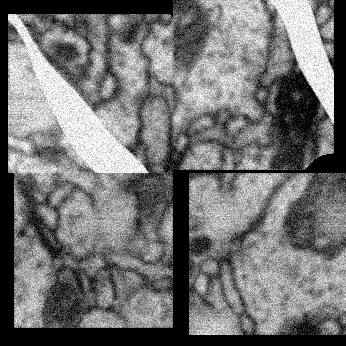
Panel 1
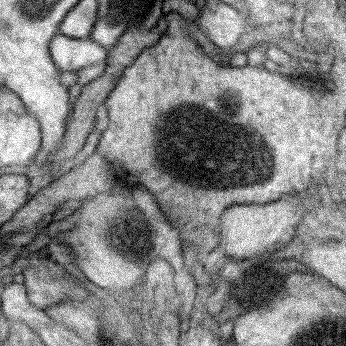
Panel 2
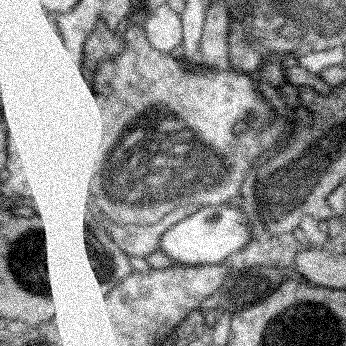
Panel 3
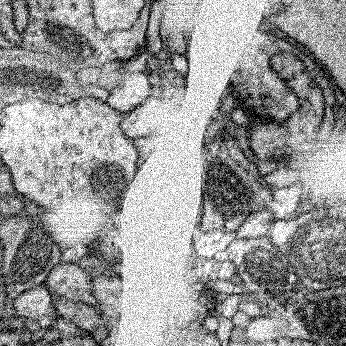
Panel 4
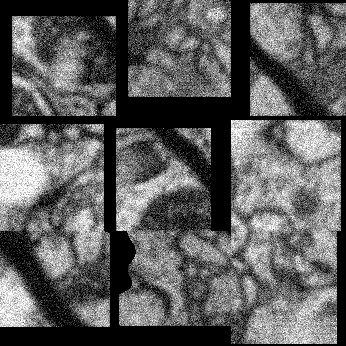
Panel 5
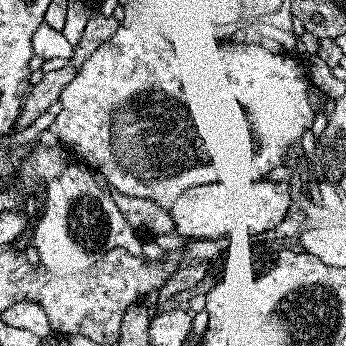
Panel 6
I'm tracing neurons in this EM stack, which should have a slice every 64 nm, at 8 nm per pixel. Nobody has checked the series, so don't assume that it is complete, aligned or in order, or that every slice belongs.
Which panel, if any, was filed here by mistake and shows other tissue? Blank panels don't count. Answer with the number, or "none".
4

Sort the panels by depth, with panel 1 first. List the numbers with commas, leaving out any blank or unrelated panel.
1, 2, 6, 5, 3

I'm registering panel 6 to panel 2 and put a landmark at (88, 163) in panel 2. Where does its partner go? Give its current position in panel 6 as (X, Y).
(43, 140)

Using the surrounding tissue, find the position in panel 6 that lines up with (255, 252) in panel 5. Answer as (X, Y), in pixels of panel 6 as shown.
(0, 124)

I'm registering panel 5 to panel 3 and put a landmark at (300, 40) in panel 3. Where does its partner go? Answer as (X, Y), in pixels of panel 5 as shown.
(221, 26)

